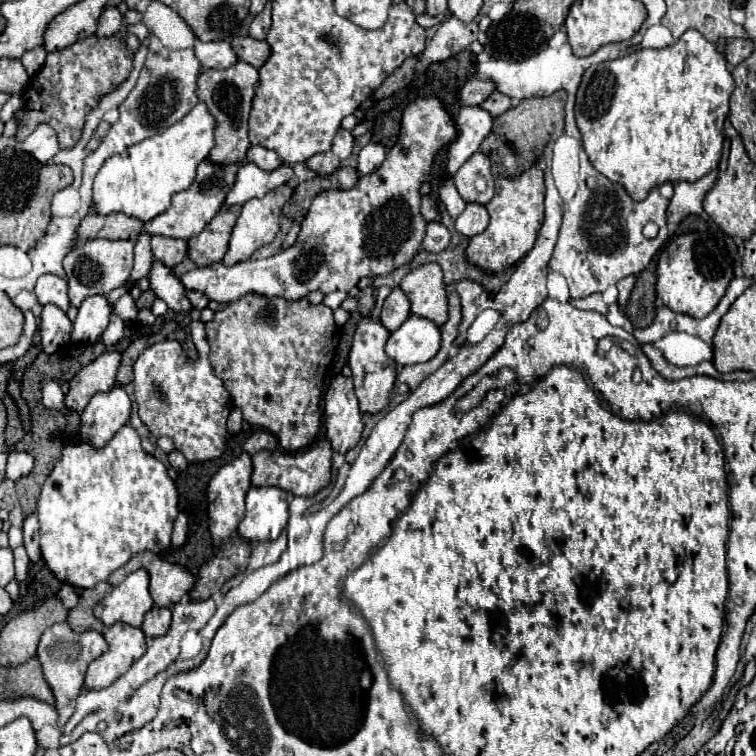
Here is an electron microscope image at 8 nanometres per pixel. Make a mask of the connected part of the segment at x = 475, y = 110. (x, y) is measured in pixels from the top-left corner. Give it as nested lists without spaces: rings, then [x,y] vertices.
[[[480,106],[460,108],[456,126],[458,136],[448,146],[448,176],[452,176],[474,152],[478,152],[482,140],[490,134],[494,118]]]

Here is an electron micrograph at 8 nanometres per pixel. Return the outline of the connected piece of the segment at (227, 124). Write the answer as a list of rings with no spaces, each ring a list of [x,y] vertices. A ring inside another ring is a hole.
[[[238,62],[226,70],[206,70],[198,78],[198,98],[206,102],[210,114],[216,118],[216,146],[210,150],[210,160],[216,164],[240,162],[246,158],[250,148],[248,140],[248,114],[254,98],[254,88],[258,84],[258,70],[248,62]]]

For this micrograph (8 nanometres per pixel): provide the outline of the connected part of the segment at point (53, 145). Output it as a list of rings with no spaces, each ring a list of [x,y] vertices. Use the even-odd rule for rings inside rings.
[[[48,124],[36,126],[36,130],[22,142],[22,150],[32,154],[38,162],[48,164],[60,152],[56,132]]]

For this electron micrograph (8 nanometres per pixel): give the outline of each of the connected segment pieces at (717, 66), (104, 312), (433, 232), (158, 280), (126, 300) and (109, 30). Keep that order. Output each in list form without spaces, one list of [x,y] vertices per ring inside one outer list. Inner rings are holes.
[[[686,30],[680,36],[680,40],[674,42],[672,46],[668,46],[668,48],[662,48],[662,50],[638,50],[638,52],[628,54],[628,56],[616,58],[612,62],[606,62],[606,64],[600,64],[600,66],[590,66],[586,70],[586,74],[584,74],[584,78],[582,78],[582,84],[580,84],[578,96],[576,96],[576,122],[578,122],[578,128],[582,132],[584,150],[588,154],[588,158],[590,158],[592,166],[600,174],[610,178],[612,182],[622,184],[634,200],[644,200],[652,188],[656,188],[656,186],[660,186],[664,182],[680,182],[680,180],[694,182],[694,180],[700,180],[702,176],[706,176],[708,172],[718,168],[720,154],[722,154],[722,144],[724,144],[724,120],[728,116],[728,100],[730,100],[732,90],[734,90],[734,78],[732,78],[732,74],[728,70],[726,58],[698,30]]]
[[[88,296],[78,310],[78,318],[74,320],[72,342],[76,344],[98,342],[98,336],[108,326],[110,314],[112,314],[112,306],[106,296]]]
[[[430,222],[426,236],[422,240],[422,248],[428,252],[440,252],[450,244],[450,232],[440,222]]]
[[[154,258],[152,268],[148,272],[148,280],[154,296],[164,300],[168,308],[176,312],[190,312],[190,300],[184,294],[185,287],[180,282],[180,278],[166,264]]]
[[[124,294],[124,296],[120,296],[120,298],[116,300],[116,304],[114,304],[114,314],[120,316],[126,324],[136,322],[136,314],[138,314],[138,310],[136,310],[134,300],[132,300],[130,294]]]
[[[110,6],[102,12],[100,20],[98,20],[98,30],[96,34],[102,38],[102,36],[112,36],[114,32],[118,32],[122,26],[122,14],[118,12],[118,8]]]

